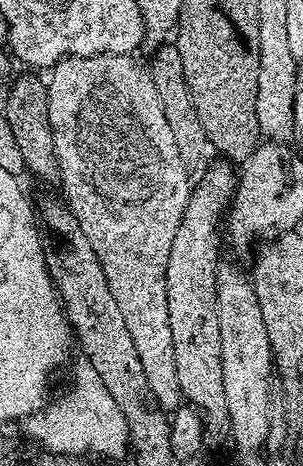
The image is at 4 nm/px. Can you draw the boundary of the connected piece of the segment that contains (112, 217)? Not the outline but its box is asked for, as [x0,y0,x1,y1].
[46,53,190,411]

